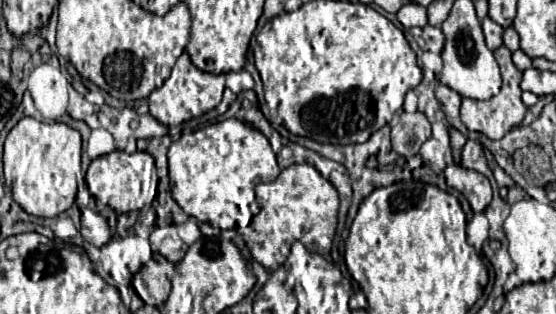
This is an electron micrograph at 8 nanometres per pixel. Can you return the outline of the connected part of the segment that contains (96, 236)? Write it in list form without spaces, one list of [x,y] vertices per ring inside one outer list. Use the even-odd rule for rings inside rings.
[[[85,208],[81,213],[80,233],[88,243],[102,247],[115,234],[116,223],[117,214],[114,211],[109,213],[109,217],[105,217],[94,210]]]

